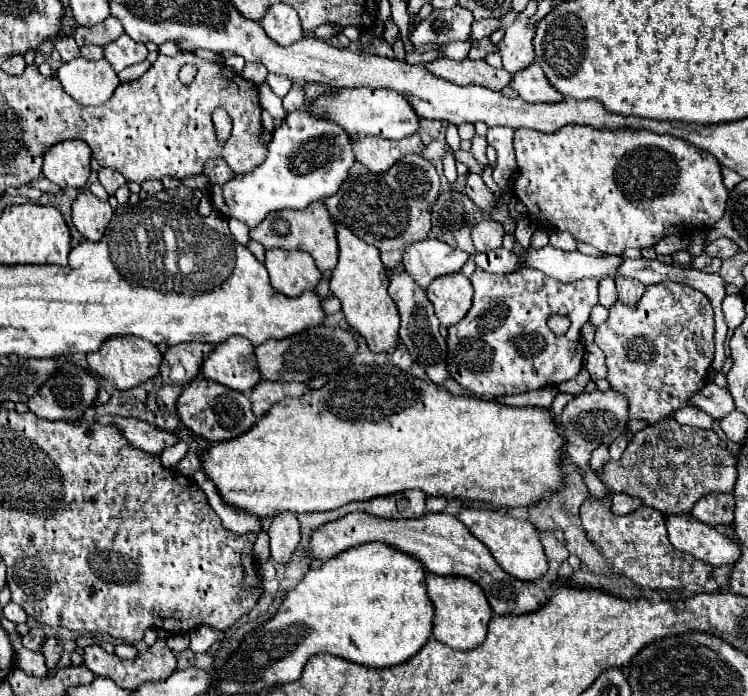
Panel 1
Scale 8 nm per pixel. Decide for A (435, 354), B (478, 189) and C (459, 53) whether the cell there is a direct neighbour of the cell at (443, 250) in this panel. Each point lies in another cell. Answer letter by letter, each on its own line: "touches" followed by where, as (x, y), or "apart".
A: touches (414, 280)
B: apart
C: apart

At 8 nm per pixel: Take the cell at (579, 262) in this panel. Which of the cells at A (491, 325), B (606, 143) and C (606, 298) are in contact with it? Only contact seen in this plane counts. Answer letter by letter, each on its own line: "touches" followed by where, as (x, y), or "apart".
A: touches (559, 280)
B: touches (613, 254)
C: touches (607, 276)

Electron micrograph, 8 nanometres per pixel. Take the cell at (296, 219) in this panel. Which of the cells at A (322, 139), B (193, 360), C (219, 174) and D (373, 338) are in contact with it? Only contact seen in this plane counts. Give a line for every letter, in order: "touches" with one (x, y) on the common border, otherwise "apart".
A: touches (287, 209)
B: apart
C: apart
D: touches (337, 246)

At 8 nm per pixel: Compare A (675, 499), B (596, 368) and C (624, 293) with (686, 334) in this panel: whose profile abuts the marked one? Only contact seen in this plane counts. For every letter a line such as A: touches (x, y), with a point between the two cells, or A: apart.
A: touches (659, 420)
B: touches (605, 357)
C: touches (636, 300)

